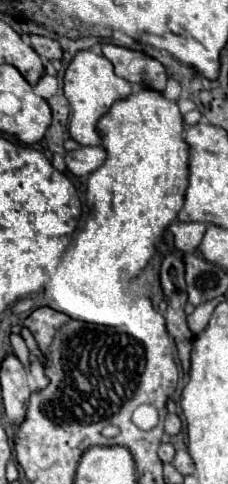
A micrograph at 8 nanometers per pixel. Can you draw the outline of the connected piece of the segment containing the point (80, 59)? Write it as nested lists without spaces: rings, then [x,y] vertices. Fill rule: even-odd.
[[[78,51],[70,61],[64,75],[64,97],[72,107],[70,117],[70,137],[80,145],[100,145],[100,137],[96,135],[96,121],[102,117],[116,99],[128,97],[132,93],[132,85],[114,73],[112,63],[104,55],[96,55],[94,51]]]

